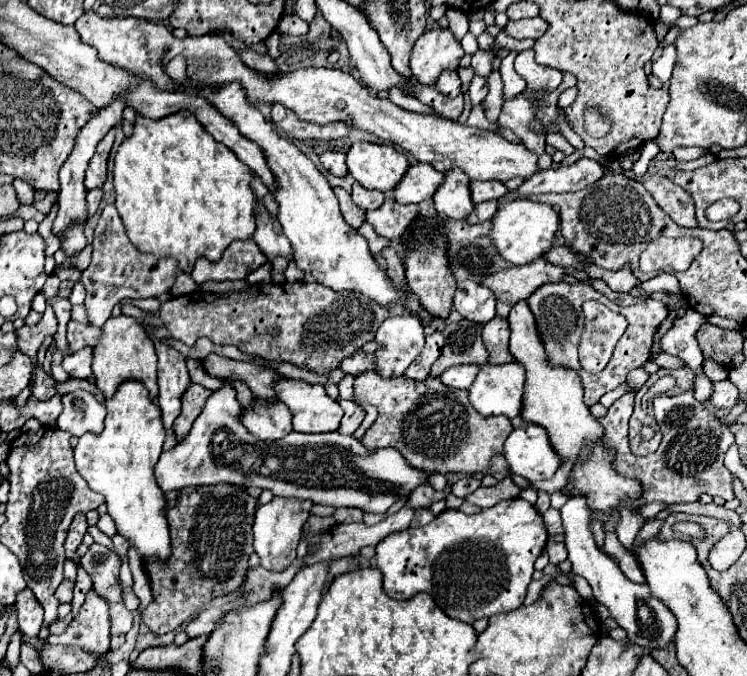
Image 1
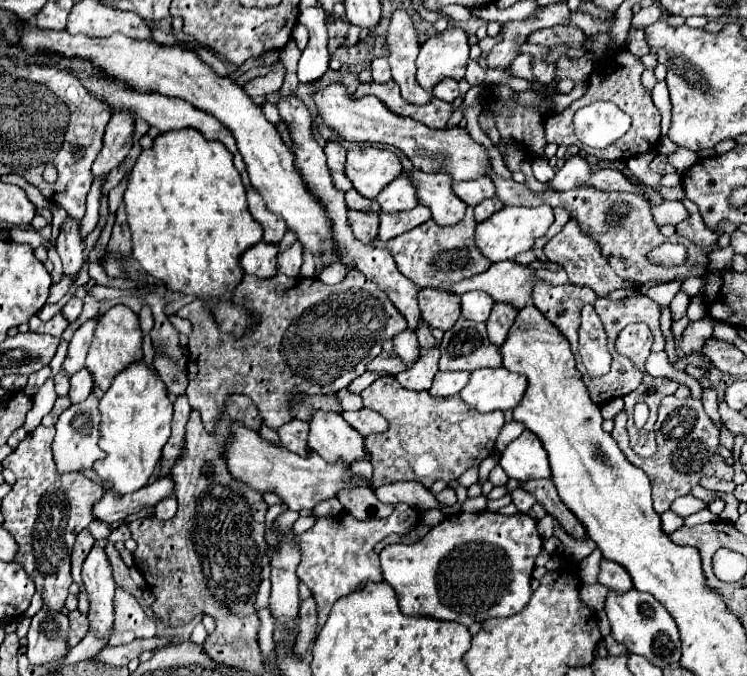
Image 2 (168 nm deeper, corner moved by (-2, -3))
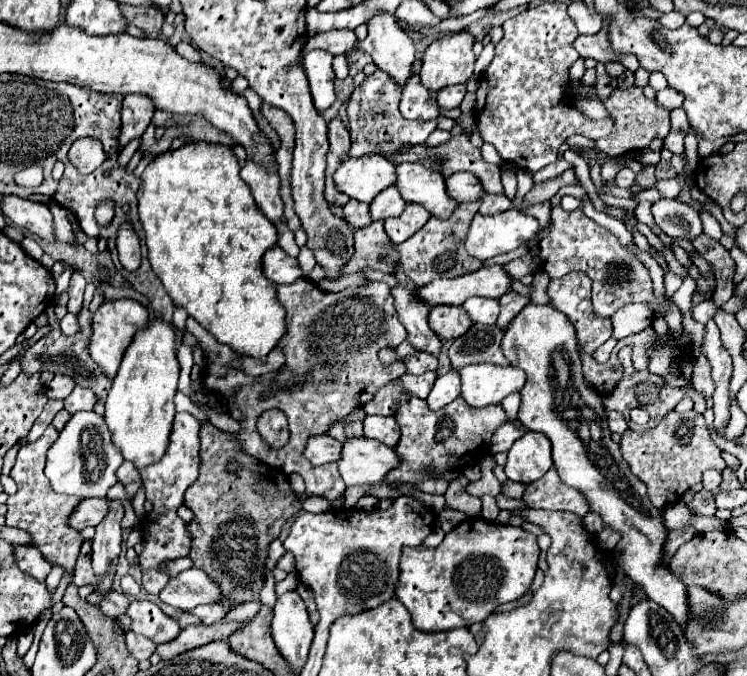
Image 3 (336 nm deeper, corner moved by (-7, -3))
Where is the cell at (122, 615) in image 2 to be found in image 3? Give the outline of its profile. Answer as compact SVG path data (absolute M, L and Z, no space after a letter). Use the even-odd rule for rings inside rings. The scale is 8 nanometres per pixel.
M132 601L126 615L132 619L132 631L152 639L156 645L168 643L180 631L178 623L164 615L162 609L152 601Z

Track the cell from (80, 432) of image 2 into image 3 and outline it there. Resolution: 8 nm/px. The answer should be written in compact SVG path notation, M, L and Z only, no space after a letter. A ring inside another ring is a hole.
M78 411L50 447L44 473L56 493L78 495L84 499L106 497L106 491L116 483L116 469L122 463L122 453L110 443L110 431L106 431L104 419L96 411Z

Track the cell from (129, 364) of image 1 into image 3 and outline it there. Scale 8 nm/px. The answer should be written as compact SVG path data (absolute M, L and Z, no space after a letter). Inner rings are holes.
M116 299L116 301L104 301L98 311L94 313L94 333L90 337L90 357L94 359L96 365L102 367L102 371L106 375L110 375L110 379L116 377L116 371L120 367L120 361L126 353L126 349L130 347L134 335L144 329L148 325L148 309L144 305L140 305L134 299Z

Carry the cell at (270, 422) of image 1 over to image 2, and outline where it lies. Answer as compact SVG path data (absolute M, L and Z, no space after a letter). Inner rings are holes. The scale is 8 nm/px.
M291 421L285 423L285 427L281 427L279 431L281 437L281 445L297 455L307 455L309 453L309 445L307 445L307 433L309 433L309 423L305 421Z

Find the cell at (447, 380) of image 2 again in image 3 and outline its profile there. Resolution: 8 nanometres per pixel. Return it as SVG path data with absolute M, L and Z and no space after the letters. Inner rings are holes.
M450 369L446 375L438 377L434 383L434 389L426 397L430 409L438 411L444 405L452 403L456 397L460 397L460 387L462 387L462 383L460 383L460 375L456 369Z

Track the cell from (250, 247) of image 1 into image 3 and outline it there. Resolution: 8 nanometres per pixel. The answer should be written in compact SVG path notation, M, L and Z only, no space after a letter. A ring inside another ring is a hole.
M276 243L262 257L262 271L274 283L294 283L294 279L304 277L296 259L290 259Z

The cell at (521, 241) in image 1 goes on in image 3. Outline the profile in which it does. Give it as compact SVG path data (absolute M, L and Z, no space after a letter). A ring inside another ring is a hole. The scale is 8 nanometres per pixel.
M508 209L494 217L476 215L468 229L466 251L476 259L486 261L518 249L522 243L530 241L538 229L538 219L518 209Z

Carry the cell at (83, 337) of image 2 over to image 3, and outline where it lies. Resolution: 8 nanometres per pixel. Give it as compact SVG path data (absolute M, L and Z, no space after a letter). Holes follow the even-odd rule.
M58 373L58 375L56 375L56 377L50 381L46 395L48 395L50 399L66 399L66 397L70 395L70 391L74 389L74 385L76 385L74 377Z

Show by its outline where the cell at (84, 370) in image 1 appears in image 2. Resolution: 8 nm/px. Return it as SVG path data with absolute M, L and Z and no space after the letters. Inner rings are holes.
M81 369L79 373L75 373L71 377L71 389L69 389L71 403L81 403L91 393L91 387L93 387L93 379L87 369Z

